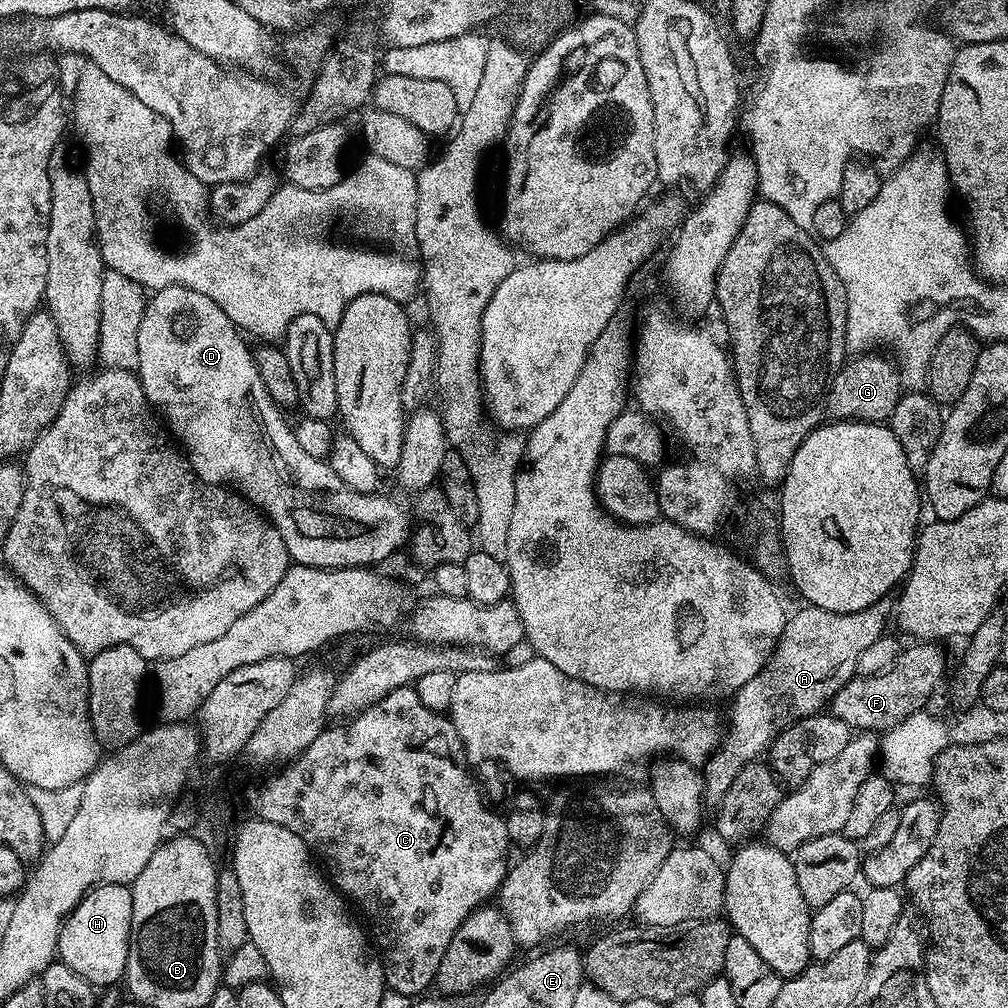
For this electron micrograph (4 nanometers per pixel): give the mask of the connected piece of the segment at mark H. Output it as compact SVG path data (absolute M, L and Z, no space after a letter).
M97 884L91 892L87 892L86 895L80 899L76 909L70 913L64 920L64 924L60 927L60 947L58 949L59 959L66 966L70 966L70 970L74 970L84 980L88 981L93 986L99 986L99 984L108 984L104 986L112 986L112 983L117 979L118 981L123 977L124 968L128 964L128 939L130 938L130 926L132 925L132 889L126 884Z

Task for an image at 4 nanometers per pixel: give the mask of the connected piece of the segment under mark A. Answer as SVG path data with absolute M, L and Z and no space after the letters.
M884 597L878 602L871 603L862 611L834 612L830 614L821 608L803 606L796 613L789 615L784 621L784 629L776 643L776 649L770 654L770 658L746 682L746 686L739 688L734 693L731 701L732 713L726 716L726 731L715 752L704 761L702 771L704 774L704 803L708 806L718 806L722 798L726 798L726 790L730 790L738 770L746 766L751 760L760 760L771 749L772 743L778 739L781 732L787 730L792 724L804 720L808 716L817 715L823 706L831 705L834 694L858 674L857 666L859 655L863 653L878 638L885 635L894 612L894 602L891 597Z

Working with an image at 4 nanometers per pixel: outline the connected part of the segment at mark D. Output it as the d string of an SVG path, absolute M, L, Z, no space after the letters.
M170 286L159 288L147 301L138 327L139 362L136 373L140 377L140 384L149 403L157 409L162 408L165 425L169 428L171 435L181 444L185 455L188 457L188 464L198 474L200 480L206 481L207 484L230 487L248 500L249 503L259 508L282 535L288 555L295 563L305 564L311 568L367 568L378 565L384 558L389 558L390 554L401 551L410 536L409 509L407 512L398 499L386 494L382 495L382 492L367 494L350 490L325 459L318 460L302 449L295 438L291 425L284 420L283 411L270 398L265 383L262 382L261 375L258 374L252 356L253 351L251 347L246 346L243 339L245 340L245 337L236 325L230 322L220 306L215 305L210 298L203 296L203 294L190 290L189 287Z

